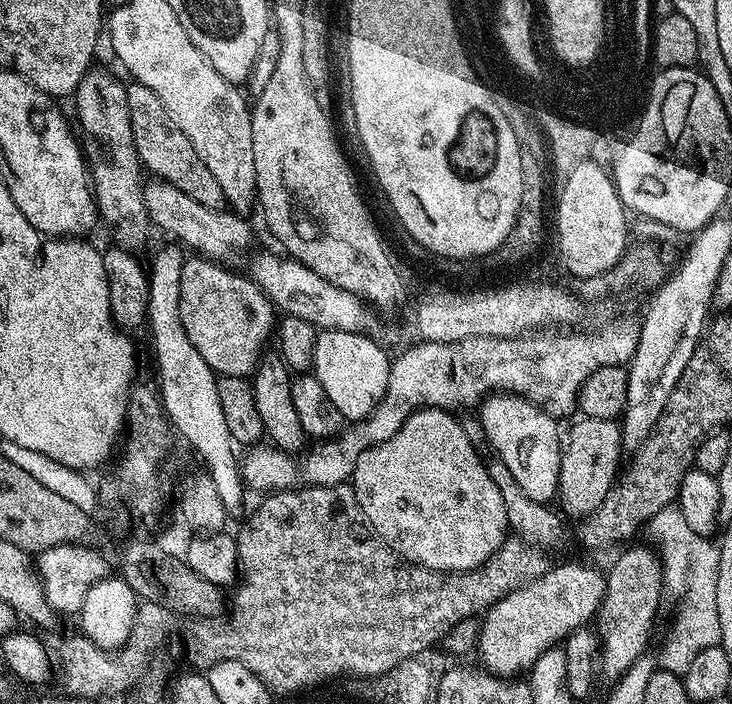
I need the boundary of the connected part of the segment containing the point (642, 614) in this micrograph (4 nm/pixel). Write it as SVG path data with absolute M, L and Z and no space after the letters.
M628 548L606 572L604 597L594 617L594 635L598 641L598 676L607 682L624 677L624 672L645 655L656 602L662 588L661 563L657 555L644 548Z

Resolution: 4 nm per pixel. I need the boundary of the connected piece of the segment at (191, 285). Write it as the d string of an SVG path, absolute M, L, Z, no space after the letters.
M192 258L185 259L181 270L181 318L186 337L215 373L220 376L245 378L255 373L256 365L265 355L264 347L268 344L268 335L271 332L273 335L274 325L278 320L272 301L253 280L248 279L247 275L240 273L239 276L238 273L227 272L226 269L219 268L208 260L192 260Z

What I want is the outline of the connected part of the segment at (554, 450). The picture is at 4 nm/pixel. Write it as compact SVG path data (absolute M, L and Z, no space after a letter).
M492 394L479 405L478 419L485 428L487 447L493 448L495 459L502 461L511 477L517 483L517 490L526 495L534 502L551 505L557 499L558 470L560 469L560 441L562 439L562 428L557 421L539 408L523 401L519 396L511 394Z

